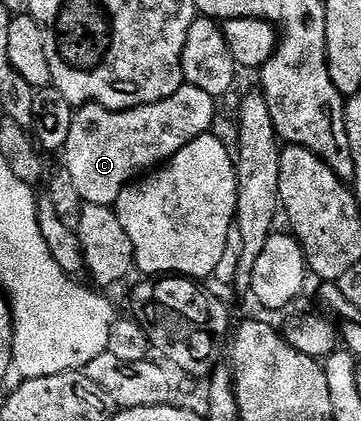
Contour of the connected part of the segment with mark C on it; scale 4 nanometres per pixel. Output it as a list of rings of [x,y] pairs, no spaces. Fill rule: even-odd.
[[[184,83],[163,102],[116,112],[98,104],[78,107],[63,149],[63,167],[87,204],[116,205],[119,194],[142,174],[156,169],[195,138],[206,135],[217,108],[215,98]]]

